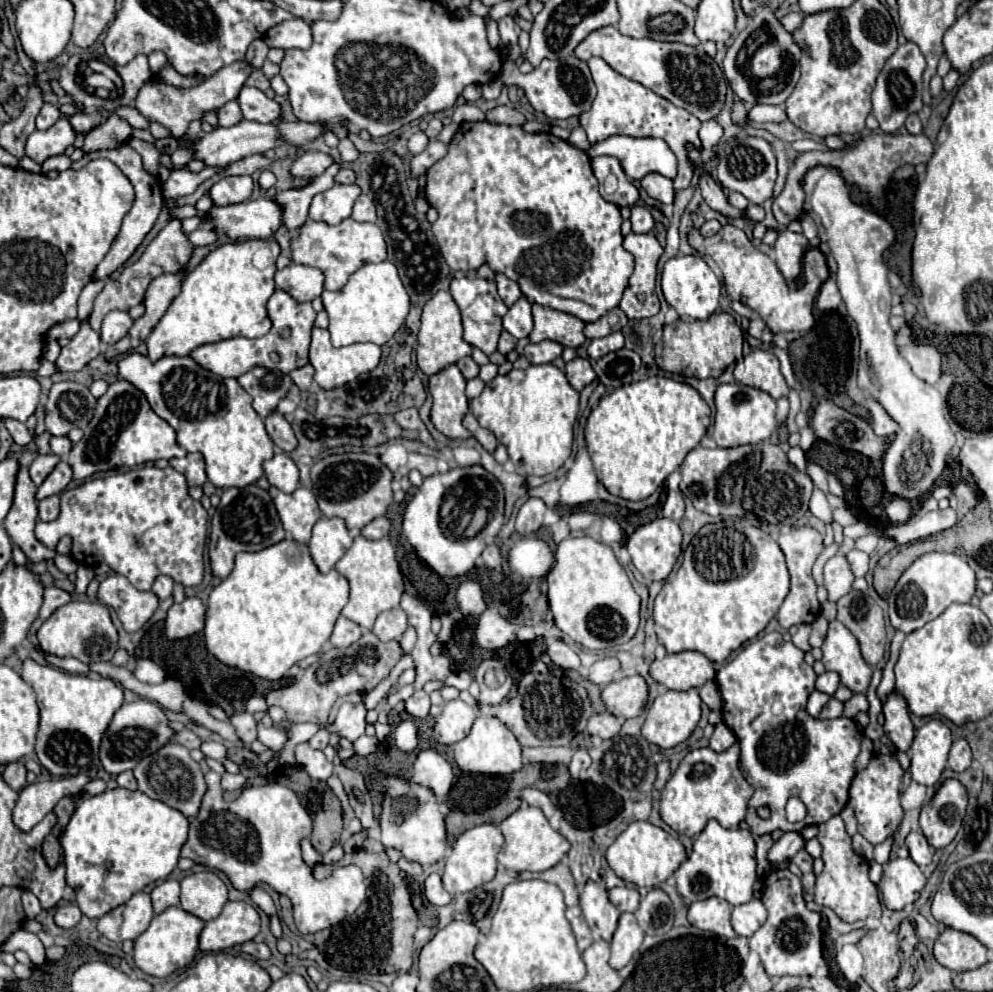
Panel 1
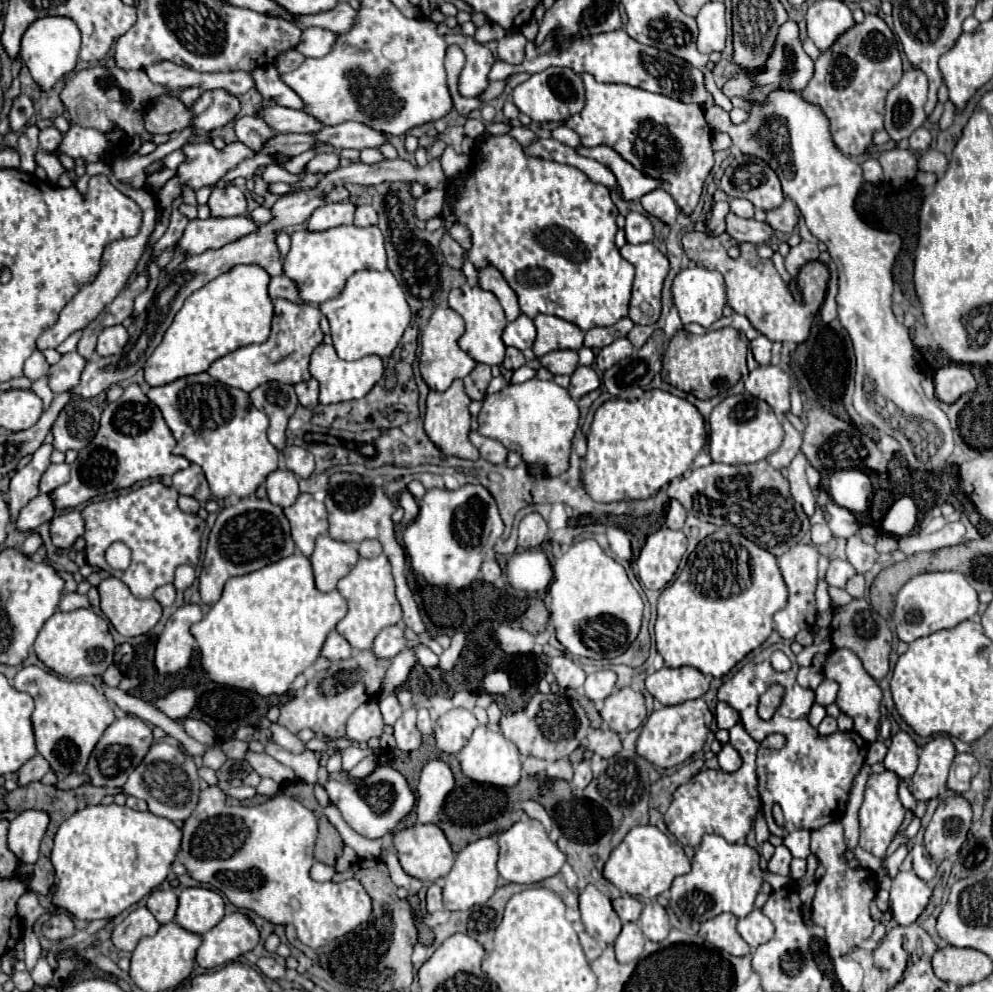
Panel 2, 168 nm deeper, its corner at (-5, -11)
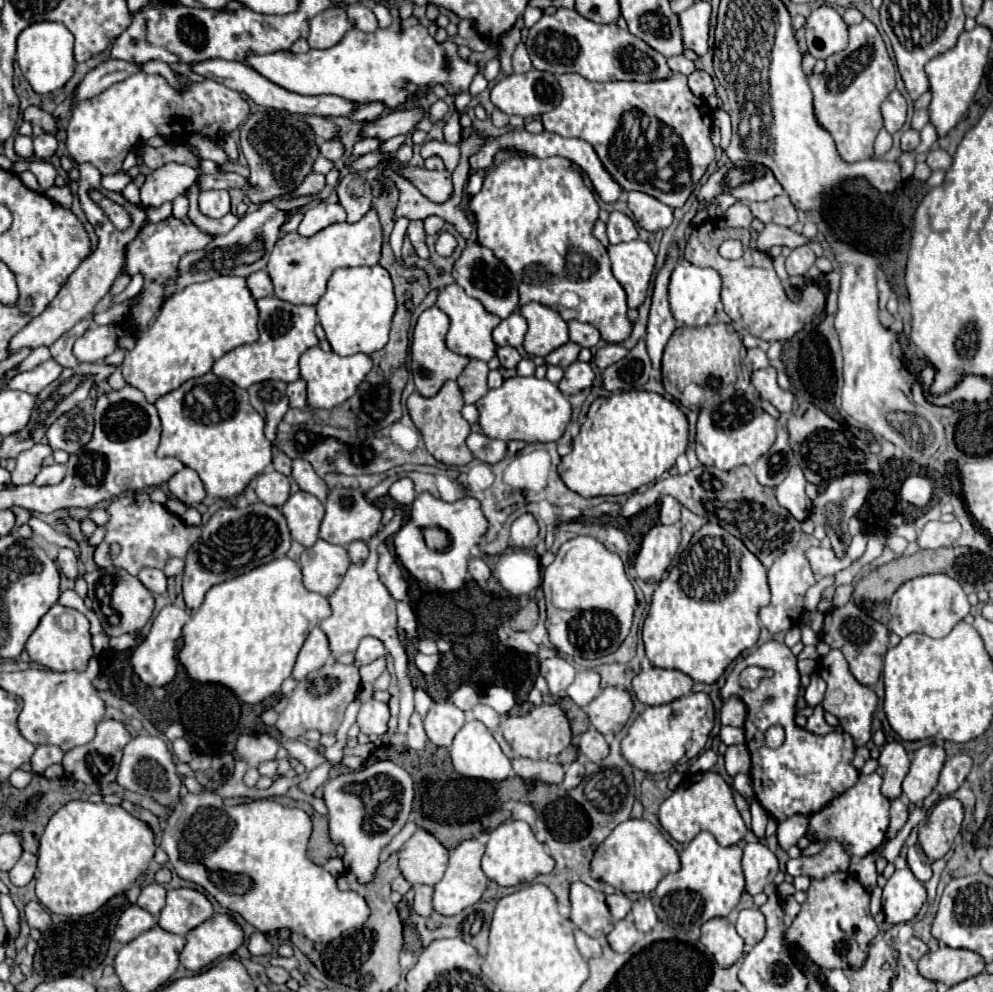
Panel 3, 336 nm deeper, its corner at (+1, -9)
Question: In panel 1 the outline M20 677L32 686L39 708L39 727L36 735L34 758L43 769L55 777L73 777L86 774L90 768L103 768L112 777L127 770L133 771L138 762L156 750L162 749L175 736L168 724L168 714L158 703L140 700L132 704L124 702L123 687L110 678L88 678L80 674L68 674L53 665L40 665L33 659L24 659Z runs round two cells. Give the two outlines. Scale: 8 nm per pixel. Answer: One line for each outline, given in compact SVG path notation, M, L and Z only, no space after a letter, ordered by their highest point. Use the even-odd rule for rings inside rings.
M24 659L20 677L32 686L39 708L39 727L34 758L43 769L55 777L86 774L90 768L100 768L98 752L101 740L114 713L124 702L123 687L110 678L88 678L68 674L53 665L40 665Z
M140 697L140 700L132 704L122 704L114 713L106 733L102 736L98 752L101 768L112 777L127 770L133 771L142 758L162 749L162 746L175 736L175 730L168 724L168 714L156 702Z

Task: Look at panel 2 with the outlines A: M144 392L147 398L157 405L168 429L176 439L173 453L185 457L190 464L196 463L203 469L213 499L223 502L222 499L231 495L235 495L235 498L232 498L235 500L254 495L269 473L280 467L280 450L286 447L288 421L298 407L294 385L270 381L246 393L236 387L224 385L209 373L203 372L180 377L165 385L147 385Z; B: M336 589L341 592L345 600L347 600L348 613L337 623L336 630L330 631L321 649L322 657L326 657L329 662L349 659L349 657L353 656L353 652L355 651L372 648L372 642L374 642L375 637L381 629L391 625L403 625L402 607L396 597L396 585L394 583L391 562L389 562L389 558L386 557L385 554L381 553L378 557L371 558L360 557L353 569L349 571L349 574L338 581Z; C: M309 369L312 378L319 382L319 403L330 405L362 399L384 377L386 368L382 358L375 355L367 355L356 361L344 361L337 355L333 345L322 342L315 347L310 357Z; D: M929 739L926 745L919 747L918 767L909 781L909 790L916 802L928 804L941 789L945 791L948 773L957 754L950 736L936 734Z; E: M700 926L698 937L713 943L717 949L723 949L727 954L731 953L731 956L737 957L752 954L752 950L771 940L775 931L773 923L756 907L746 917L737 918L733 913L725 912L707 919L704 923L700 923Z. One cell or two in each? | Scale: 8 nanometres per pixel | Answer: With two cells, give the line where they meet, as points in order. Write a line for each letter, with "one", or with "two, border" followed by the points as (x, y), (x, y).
A: two, border (248, 393), (250, 402), (268, 417), (266, 435), (279, 450)
B: two, border (336, 629), (346, 640), (355, 650)
C: one
D: one
E: two, border (738, 918), (736, 931), (752, 949)

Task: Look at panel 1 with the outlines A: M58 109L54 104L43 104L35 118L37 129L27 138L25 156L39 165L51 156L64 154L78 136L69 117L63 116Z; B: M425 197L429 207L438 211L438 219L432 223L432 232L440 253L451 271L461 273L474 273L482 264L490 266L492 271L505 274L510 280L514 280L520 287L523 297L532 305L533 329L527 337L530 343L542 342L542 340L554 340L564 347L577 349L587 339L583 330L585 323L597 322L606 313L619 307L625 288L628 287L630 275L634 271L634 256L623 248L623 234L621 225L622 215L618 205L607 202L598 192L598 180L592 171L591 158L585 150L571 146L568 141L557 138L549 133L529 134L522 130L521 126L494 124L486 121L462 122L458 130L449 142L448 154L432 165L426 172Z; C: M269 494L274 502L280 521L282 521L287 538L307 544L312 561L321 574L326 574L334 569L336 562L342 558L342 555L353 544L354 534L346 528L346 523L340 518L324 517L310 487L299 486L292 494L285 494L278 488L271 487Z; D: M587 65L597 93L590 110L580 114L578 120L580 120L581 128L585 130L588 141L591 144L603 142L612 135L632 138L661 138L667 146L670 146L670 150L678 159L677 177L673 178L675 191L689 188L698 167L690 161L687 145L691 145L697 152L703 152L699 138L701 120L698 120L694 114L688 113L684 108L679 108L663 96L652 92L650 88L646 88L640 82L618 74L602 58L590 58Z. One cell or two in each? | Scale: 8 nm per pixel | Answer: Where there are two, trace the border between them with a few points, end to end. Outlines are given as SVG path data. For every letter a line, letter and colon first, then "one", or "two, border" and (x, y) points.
A: two, border (62, 114), (49, 127), (43, 130), (36, 129)
B: two, border (532, 305), (537, 303), (545, 307), (566, 311), (585, 322)
C: two, border (322, 515), (313, 524), (308, 543)
D: one

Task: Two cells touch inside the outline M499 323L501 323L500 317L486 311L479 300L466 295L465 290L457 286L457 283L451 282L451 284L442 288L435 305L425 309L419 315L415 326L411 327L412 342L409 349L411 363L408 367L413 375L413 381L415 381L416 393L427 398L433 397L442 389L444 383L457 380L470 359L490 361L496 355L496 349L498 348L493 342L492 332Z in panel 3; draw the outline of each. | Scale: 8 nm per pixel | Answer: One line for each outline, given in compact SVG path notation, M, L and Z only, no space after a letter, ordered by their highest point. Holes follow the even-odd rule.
M451 282L451 284L446 285L439 291L435 306L439 307L450 321L446 335L448 349L468 359L479 359L485 362L490 361L496 355L498 347L493 342L492 332L501 323L501 318L486 311L479 300L466 295L462 287L457 286L457 283Z
M433 305L421 313L411 327L412 342L409 349L409 358L411 363L408 366L413 375L416 393L423 397L433 397L437 395L447 381L457 380L460 373L469 363L467 357L453 353L446 345L446 335L449 330L450 321L446 318L445 313Z

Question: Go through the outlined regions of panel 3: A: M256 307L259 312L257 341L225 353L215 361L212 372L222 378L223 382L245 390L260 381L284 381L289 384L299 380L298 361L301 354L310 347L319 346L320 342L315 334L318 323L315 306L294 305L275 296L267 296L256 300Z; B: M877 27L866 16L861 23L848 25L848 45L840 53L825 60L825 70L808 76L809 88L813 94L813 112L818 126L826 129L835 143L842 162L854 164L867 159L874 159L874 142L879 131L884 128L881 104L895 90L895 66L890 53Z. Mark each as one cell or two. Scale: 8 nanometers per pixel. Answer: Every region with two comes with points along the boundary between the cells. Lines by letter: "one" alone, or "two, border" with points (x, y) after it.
A: one
B: one

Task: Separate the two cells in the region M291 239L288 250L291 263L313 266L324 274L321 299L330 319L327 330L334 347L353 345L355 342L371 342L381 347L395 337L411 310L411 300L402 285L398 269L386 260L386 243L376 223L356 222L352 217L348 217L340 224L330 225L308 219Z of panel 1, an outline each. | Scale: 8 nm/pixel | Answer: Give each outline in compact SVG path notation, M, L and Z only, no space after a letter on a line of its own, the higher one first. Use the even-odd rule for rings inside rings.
M352 217L340 224L330 225L312 219L306 220L290 240L291 263L318 268L324 274L323 289L341 290L358 268L368 262L380 263L387 258L387 247L382 231L376 223L356 222Z
M387 260L368 262L351 274L341 290L323 289L321 295L324 310L328 313L328 329L332 345L353 345L355 342L371 342L379 347L395 337L411 310L411 300L406 292L398 269Z

